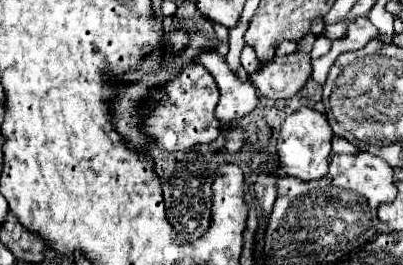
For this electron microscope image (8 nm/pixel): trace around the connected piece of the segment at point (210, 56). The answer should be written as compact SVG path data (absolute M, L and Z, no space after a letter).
M203 48L197 56L197 62L209 70L209 74L215 78L219 86L221 96L215 108L215 116L217 120L221 120L221 124L239 120L255 110L259 100L257 88L249 82L239 80L237 74L229 70L223 56L219 56L213 48Z

